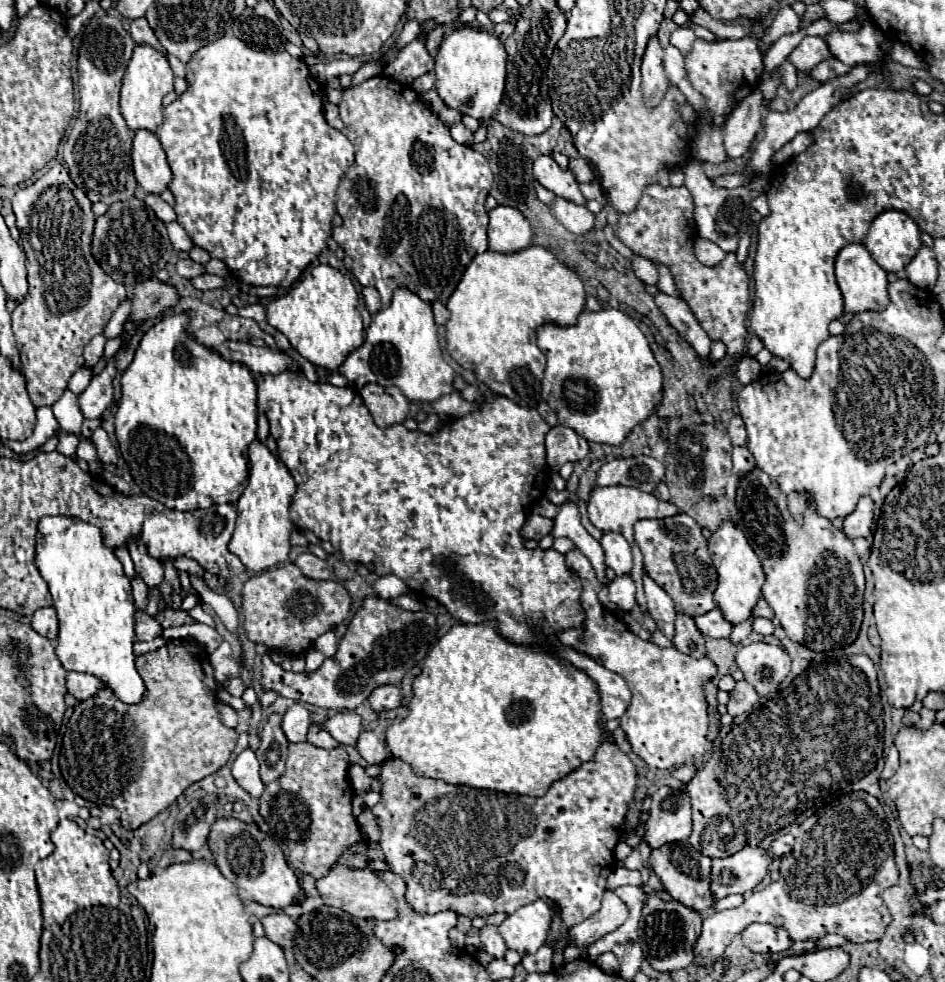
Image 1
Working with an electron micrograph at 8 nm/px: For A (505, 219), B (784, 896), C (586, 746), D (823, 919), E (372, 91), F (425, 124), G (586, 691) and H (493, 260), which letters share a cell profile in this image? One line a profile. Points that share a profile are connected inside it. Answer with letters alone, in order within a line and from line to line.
A
B D
C G
E F
H

